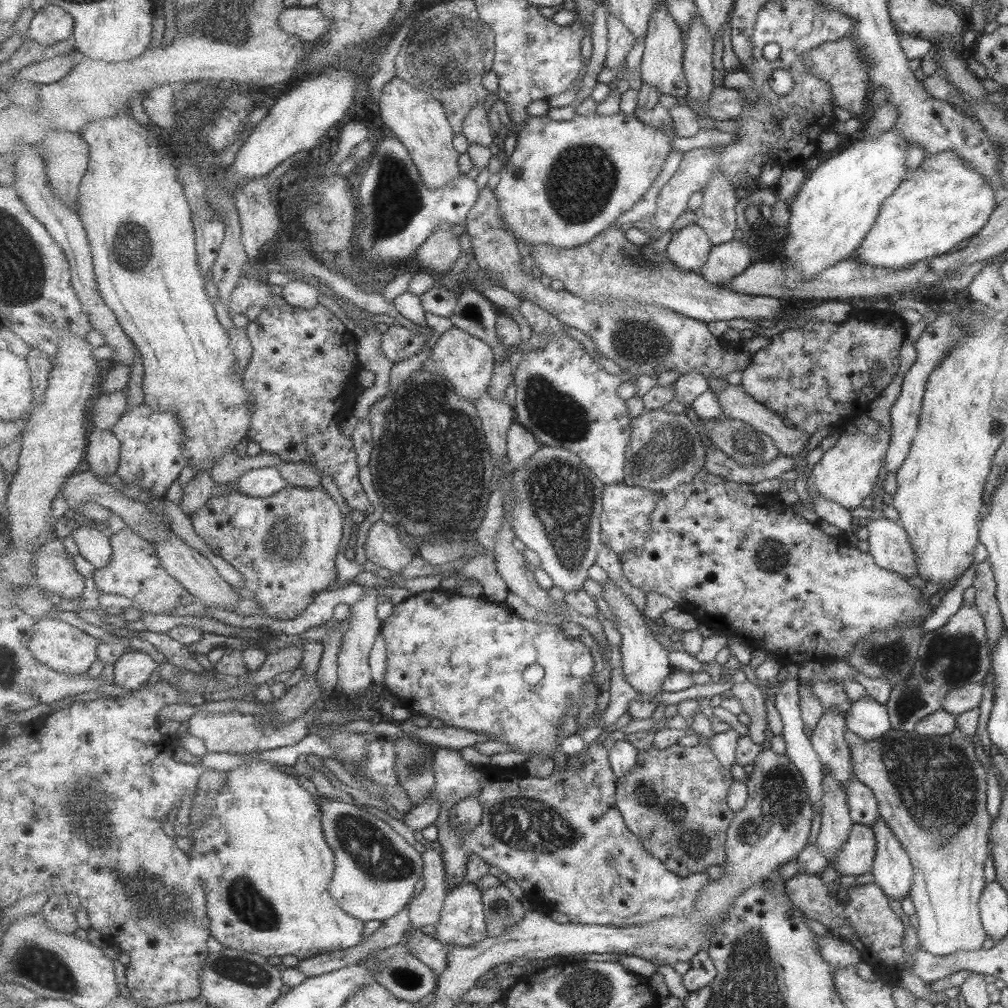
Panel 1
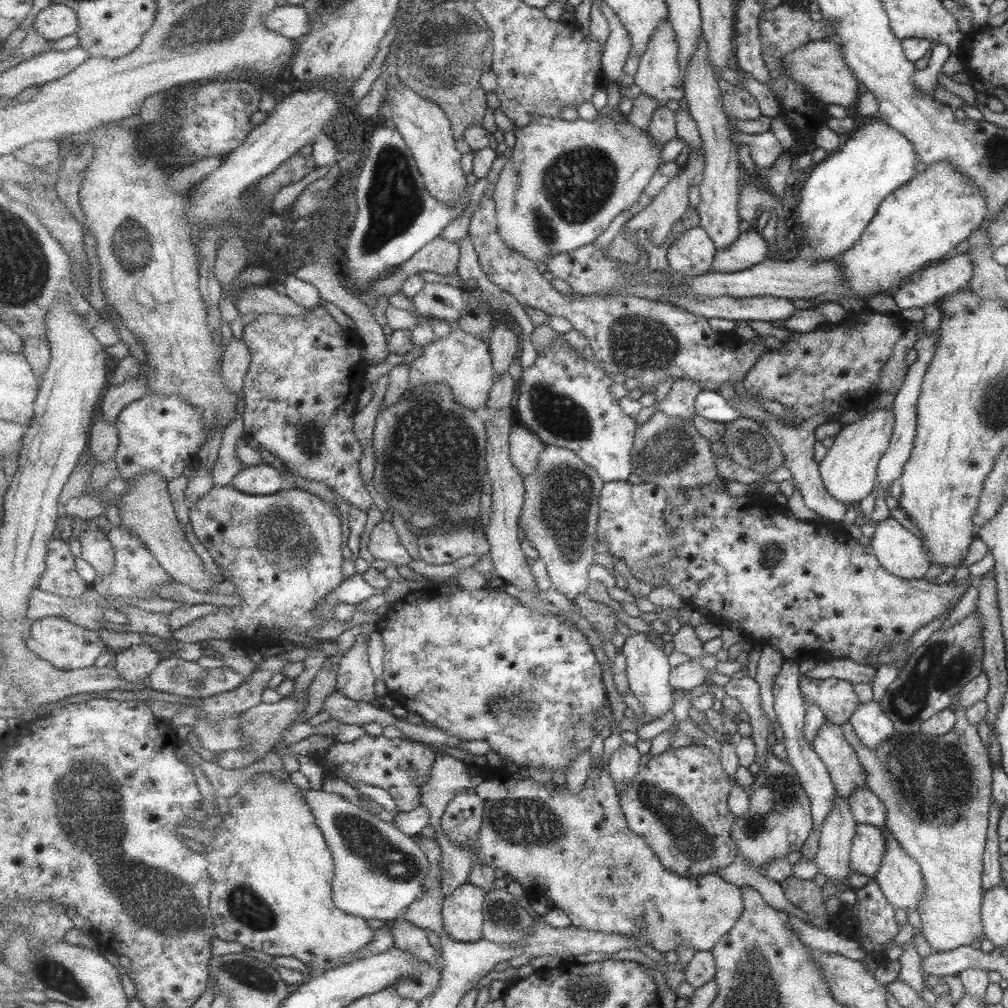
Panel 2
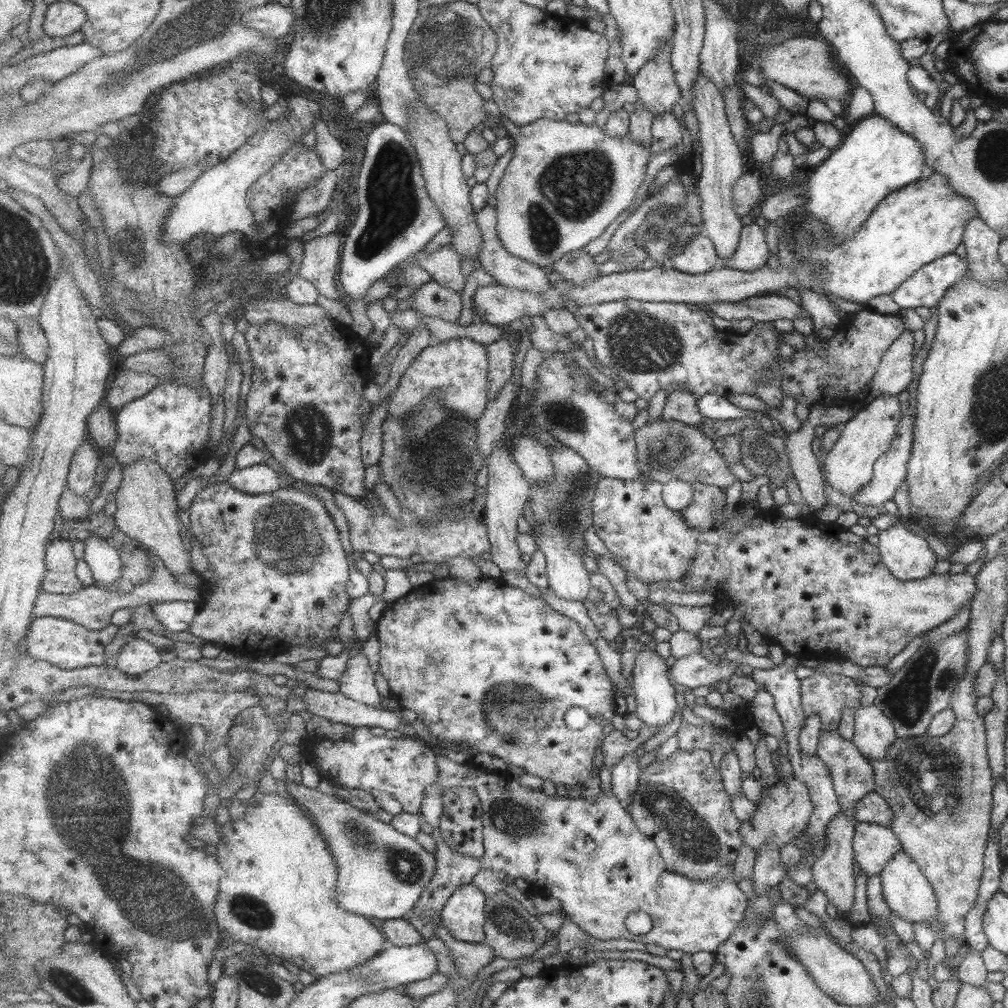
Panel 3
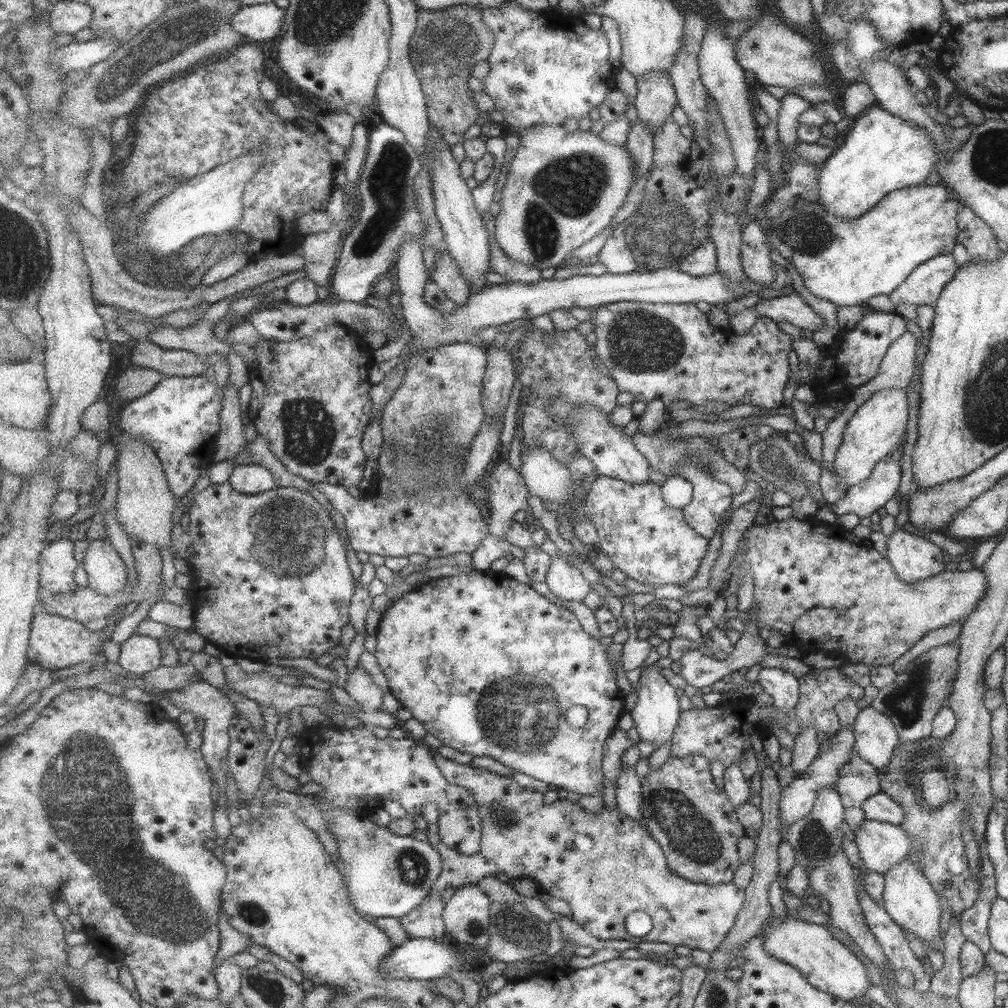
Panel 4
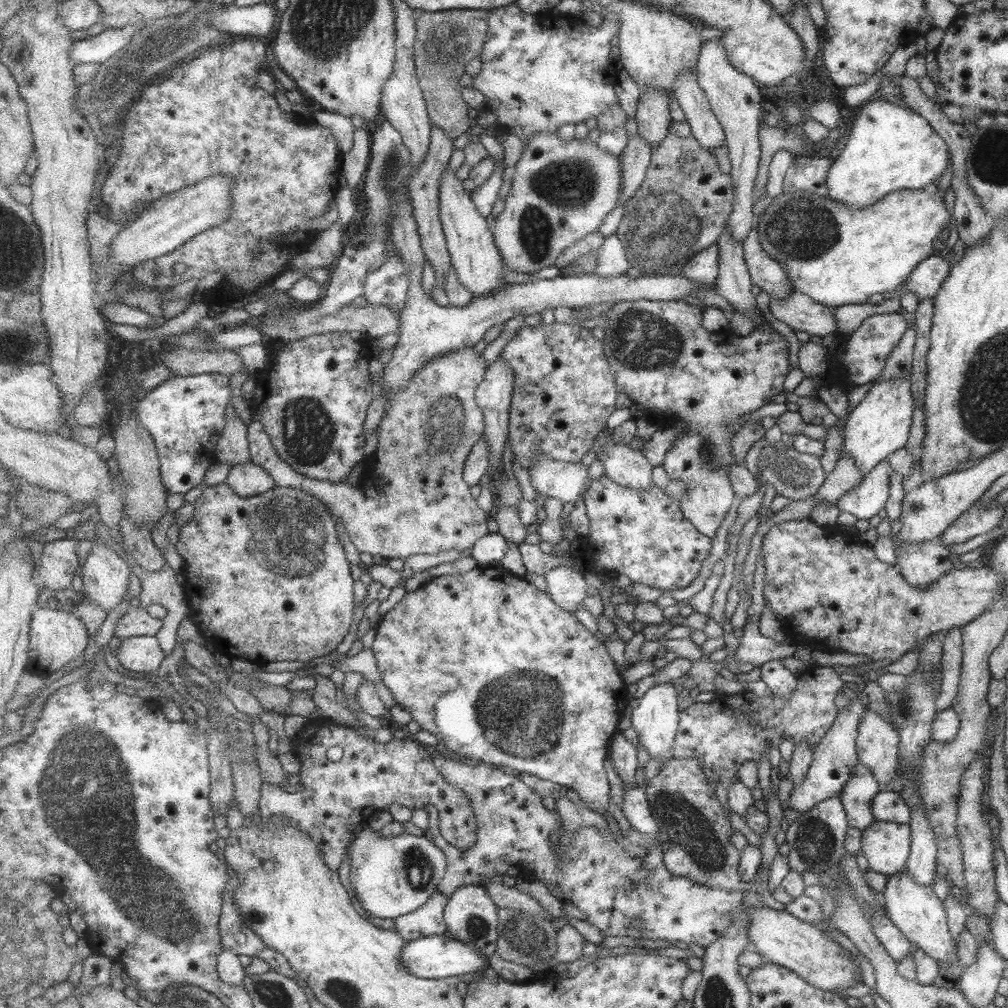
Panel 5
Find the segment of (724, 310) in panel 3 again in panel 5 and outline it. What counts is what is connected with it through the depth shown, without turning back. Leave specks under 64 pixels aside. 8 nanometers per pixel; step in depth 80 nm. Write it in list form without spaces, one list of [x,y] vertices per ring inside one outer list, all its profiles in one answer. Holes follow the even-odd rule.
[[[792,290],[787,298],[770,299],[768,308],[779,322],[787,324],[793,331],[806,332],[814,340],[835,333],[833,307],[819,304],[805,293]]]

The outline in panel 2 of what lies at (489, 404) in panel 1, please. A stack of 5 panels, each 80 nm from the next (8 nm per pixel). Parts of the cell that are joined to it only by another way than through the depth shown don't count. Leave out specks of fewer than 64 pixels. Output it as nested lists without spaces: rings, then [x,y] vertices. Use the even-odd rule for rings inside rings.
[[[486,404],[486,408],[482,410],[486,420],[488,437],[487,472],[493,488],[491,494],[491,508],[493,509],[491,509],[489,524],[484,533],[487,536],[487,542],[491,544],[489,551],[498,575],[509,584],[518,586],[521,590],[539,594],[541,590],[532,571],[532,561],[523,552],[522,542],[519,542],[520,526],[518,524],[527,493],[525,493],[525,478],[513,465],[511,457],[510,436],[514,428],[511,424],[511,409],[493,410]]]

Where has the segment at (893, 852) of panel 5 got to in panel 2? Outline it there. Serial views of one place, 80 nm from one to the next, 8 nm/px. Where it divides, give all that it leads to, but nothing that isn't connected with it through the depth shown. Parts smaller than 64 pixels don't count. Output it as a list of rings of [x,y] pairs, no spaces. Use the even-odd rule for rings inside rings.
[[[856,823],[855,834],[849,847],[849,874],[857,872],[873,877],[880,866],[883,851],[883,829],[876,825]]]

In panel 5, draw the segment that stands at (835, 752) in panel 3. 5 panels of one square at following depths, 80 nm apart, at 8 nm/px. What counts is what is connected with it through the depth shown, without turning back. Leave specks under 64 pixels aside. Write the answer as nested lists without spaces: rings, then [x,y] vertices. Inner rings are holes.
[[[859,761],[852,768],[852,778],[845,783],[840,792],[847,826],[864,829],[874,820],[870,811],[870,800],[881,790],[871,771]]]

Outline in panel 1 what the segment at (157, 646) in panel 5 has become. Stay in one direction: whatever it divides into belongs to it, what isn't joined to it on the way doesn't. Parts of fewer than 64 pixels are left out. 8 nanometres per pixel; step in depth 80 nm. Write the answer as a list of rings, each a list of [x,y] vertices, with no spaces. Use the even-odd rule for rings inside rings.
[[[131,649],[116,662],[115,683],[128,692],[139,690],[160,666],[149,654]]]

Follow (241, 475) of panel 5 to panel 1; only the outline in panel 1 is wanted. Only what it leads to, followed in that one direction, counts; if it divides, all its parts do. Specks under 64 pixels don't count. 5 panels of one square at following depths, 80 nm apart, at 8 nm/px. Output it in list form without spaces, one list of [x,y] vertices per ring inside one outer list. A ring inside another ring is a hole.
[[[277,466],[251,469],[245,472],[236,483],[240,493],[259,498],[274,496],[289,486]]]

